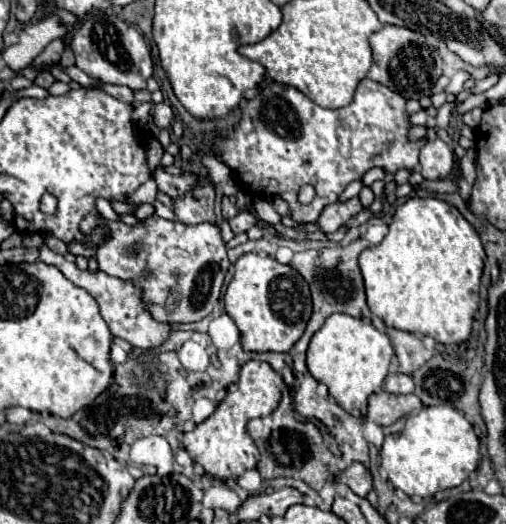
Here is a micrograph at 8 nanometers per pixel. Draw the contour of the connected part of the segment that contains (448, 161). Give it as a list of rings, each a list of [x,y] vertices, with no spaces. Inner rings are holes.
[[[431,137],[419,153],[419,171],[425,179],[447,179],[455,165],[453,149],[437,137]]]

